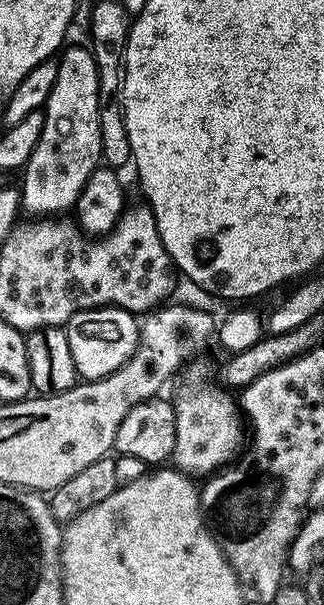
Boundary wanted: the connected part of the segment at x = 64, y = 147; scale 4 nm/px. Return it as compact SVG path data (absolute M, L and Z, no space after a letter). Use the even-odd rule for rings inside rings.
M86 45L69 46L58 55L57 80L53 80L53 92L49 92L47 105L42 109L41 140L37 140L37 148L33 148L33 156L29 156L21 174L21 206L31 216L59 216L64 213L62 210L70 211L89 176L101 166L97 64Z

